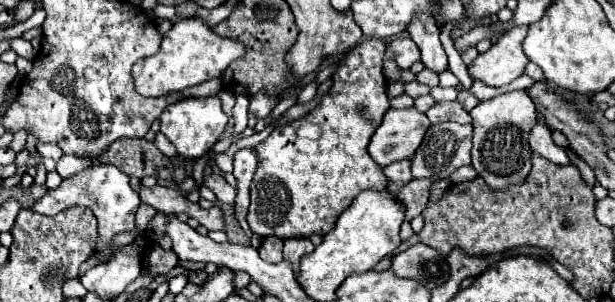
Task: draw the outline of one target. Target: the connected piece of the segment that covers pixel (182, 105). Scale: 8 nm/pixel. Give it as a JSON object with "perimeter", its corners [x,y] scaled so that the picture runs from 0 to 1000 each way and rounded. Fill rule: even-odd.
{"perimeter":[[[354,315],[341,321],[306,321],[280,341],[260,381],[260,434],[276,460],[296,520],[328,520],[364,440],[371,381],[361,368],[361,334]]]}

